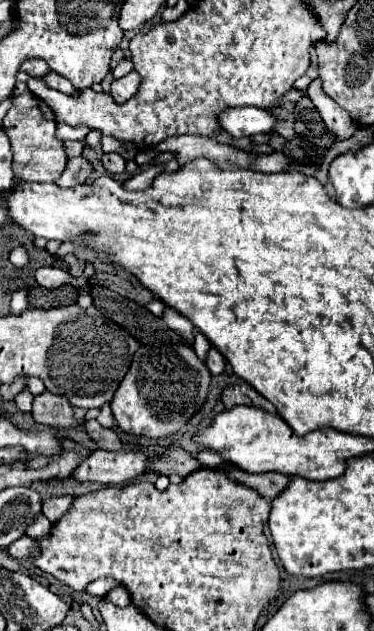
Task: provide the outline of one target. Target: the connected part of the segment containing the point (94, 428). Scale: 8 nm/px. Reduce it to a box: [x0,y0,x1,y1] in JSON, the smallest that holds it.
[82,420,126,450]

